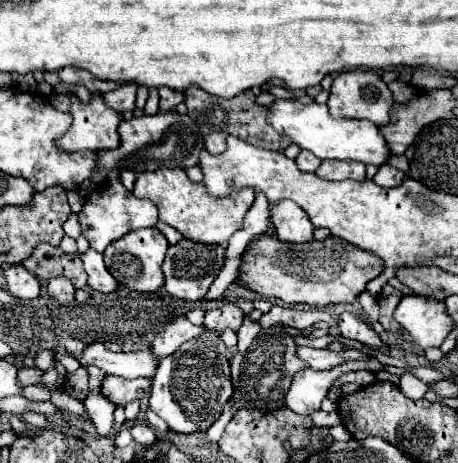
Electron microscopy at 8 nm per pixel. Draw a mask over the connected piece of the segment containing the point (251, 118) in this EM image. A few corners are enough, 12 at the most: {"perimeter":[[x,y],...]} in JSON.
{"perimeter":[[198,85],[186,89],[188,117],[206,151],[226,151],[234,135],[250,145],[284,151],[268,107],[248,89],[232,99]]}

